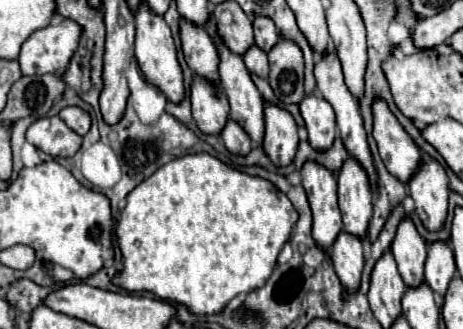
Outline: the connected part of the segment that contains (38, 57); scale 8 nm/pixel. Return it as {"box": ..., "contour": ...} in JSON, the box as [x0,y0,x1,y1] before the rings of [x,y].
{"box":[19,19,81,75],"contour":[[[73,19],[55,21],[43,29],[37,29],[21,45],[19,65],[23,75],[63,75],[73,53],[79,47],[81,27]]]}

